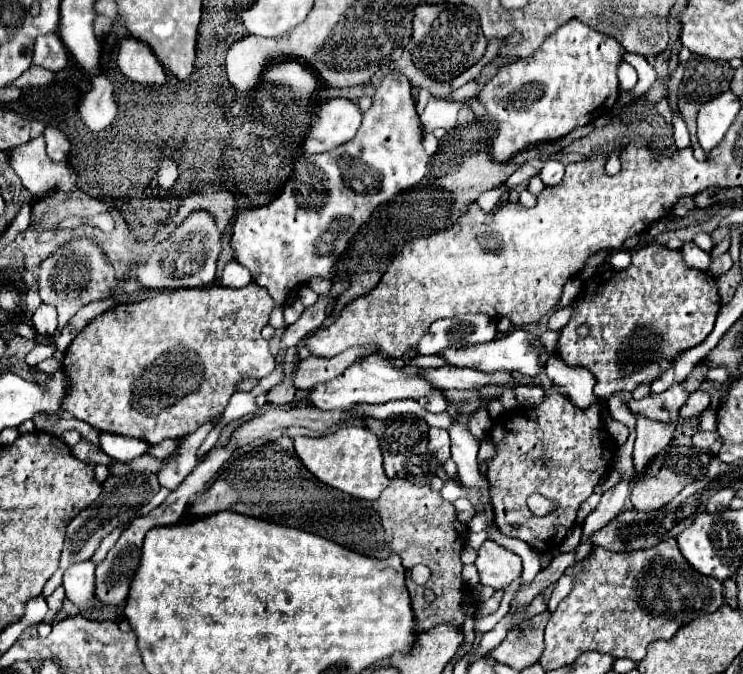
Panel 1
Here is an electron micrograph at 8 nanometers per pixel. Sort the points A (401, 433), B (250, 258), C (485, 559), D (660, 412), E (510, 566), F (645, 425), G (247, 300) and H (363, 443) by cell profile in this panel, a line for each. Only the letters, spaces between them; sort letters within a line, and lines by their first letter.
A
B
C E
D
F
G
H

